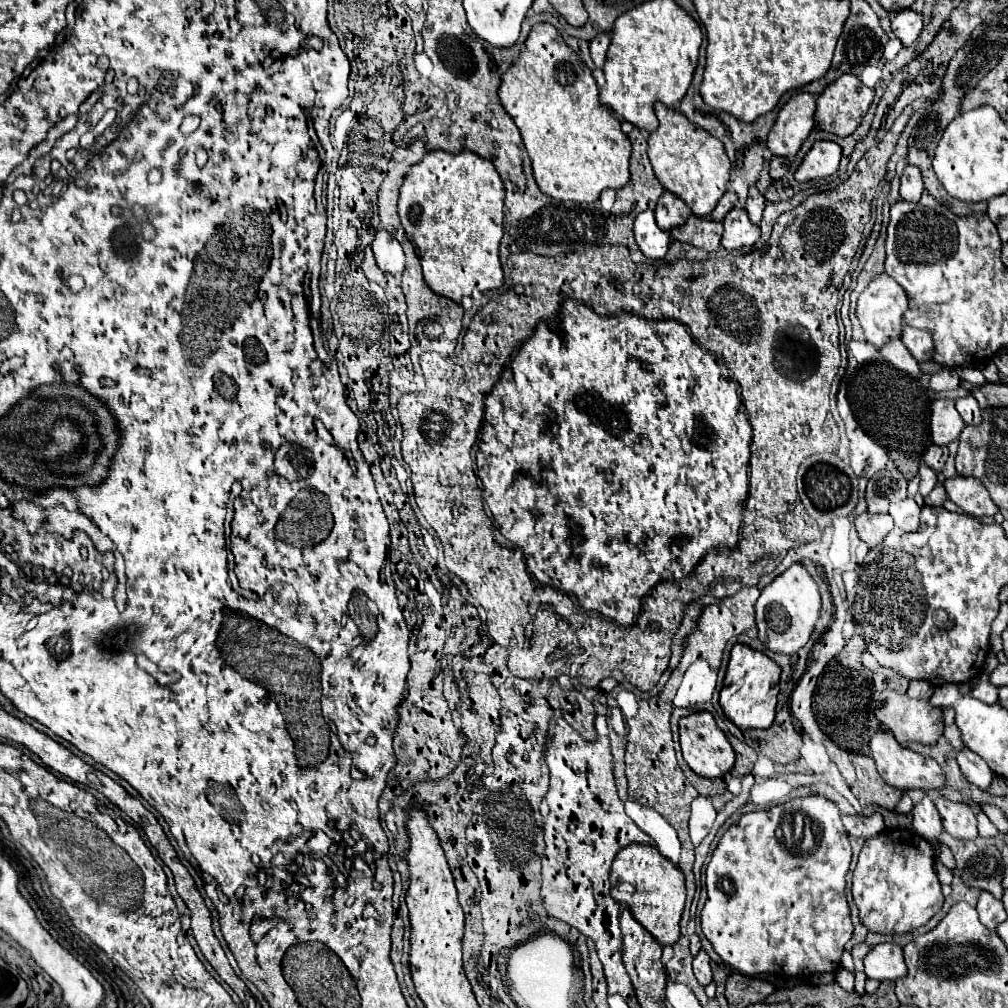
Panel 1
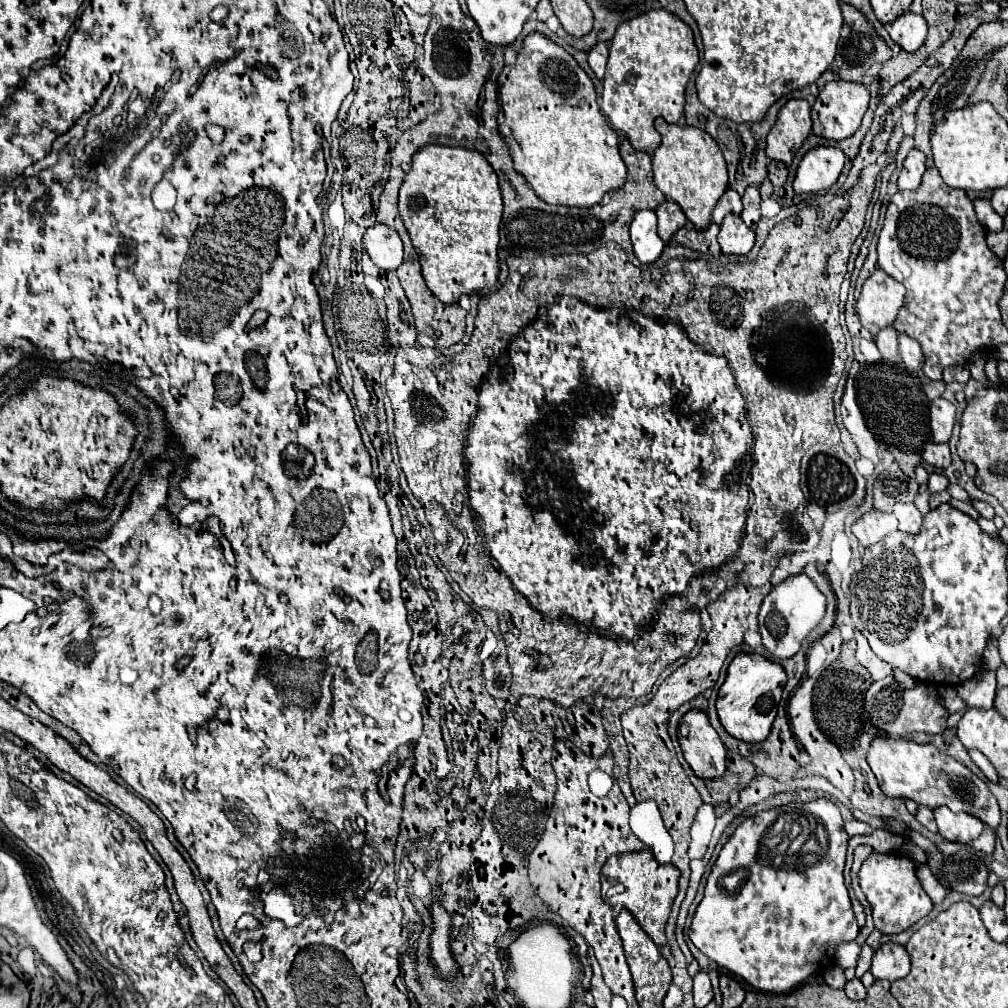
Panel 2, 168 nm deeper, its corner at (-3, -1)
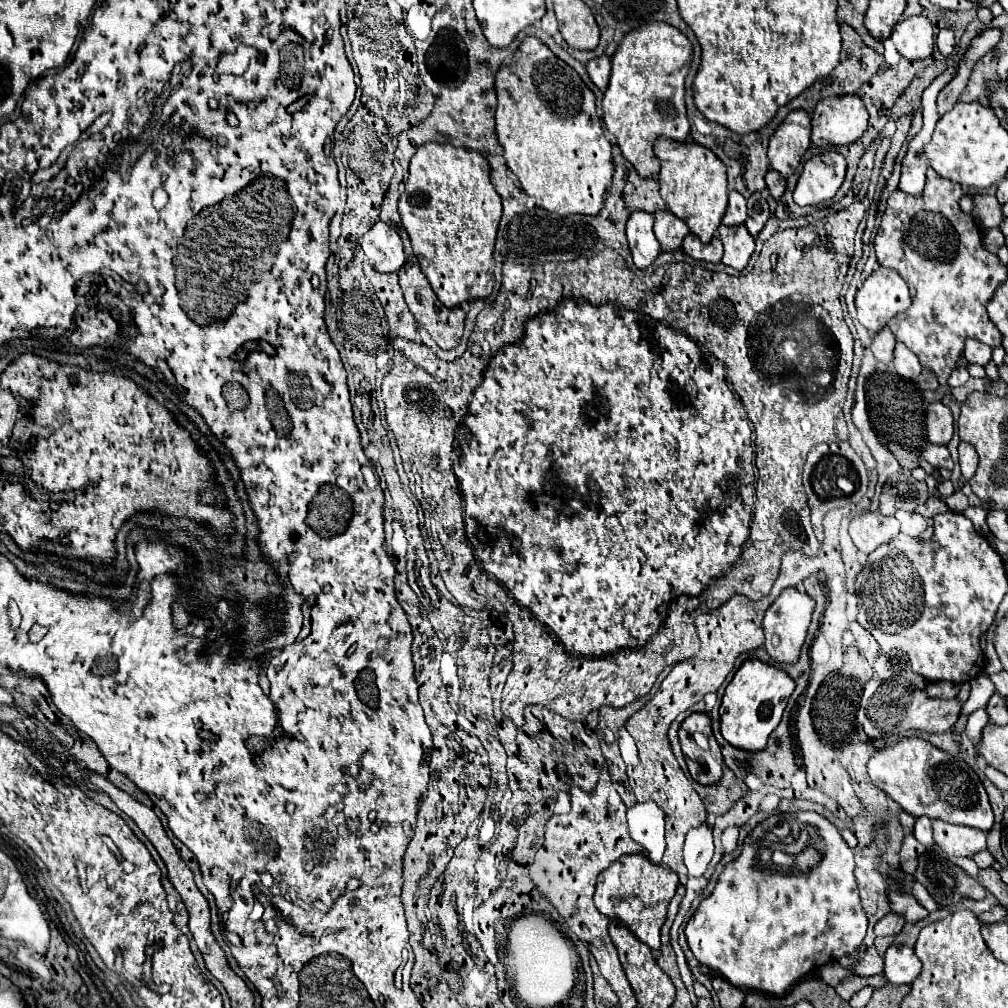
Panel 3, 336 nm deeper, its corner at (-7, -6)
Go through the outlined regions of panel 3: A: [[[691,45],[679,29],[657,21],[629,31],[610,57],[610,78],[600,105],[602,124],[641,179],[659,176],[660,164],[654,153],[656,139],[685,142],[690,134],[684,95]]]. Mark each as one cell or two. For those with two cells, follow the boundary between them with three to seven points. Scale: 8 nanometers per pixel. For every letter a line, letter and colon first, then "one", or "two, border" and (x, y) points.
A: one

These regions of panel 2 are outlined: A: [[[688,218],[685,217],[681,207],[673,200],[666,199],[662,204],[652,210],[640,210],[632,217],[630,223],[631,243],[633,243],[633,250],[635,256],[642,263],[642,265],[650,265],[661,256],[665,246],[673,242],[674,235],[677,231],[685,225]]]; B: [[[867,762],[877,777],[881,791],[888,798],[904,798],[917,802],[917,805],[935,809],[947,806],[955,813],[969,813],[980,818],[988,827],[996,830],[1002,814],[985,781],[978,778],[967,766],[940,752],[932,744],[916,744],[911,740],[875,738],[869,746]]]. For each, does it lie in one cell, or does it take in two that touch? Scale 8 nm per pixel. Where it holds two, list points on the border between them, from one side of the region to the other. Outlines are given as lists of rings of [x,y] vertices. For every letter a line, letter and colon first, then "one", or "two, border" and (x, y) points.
A: two, border (654, 211), (657, 220), (657, 233), (665, 245)
B: one

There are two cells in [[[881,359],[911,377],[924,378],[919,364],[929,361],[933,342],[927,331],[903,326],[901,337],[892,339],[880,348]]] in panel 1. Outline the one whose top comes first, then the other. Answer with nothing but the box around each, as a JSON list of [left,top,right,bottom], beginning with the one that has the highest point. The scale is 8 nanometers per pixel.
[[899,326,933,364],[880,339,924,378]]

